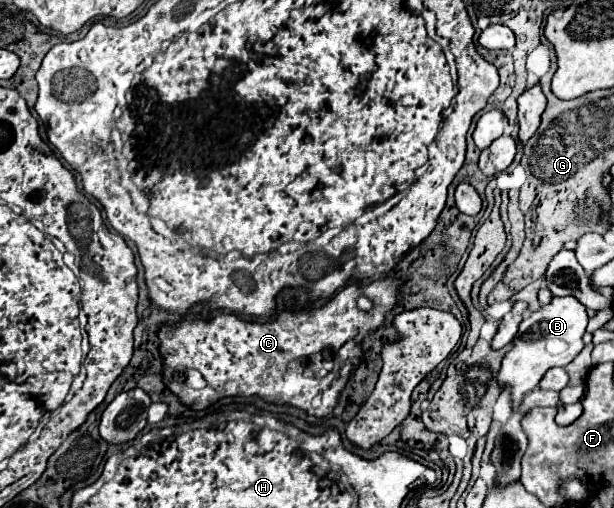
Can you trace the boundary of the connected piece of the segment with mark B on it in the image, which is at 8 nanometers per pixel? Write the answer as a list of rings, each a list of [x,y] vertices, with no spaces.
[[[554,297],[550,305],[544,305],[528,319],[520,323],[518,335],[514,339],[514,347],[504,355],[502,369],[498,373],[500,387],[510,389],[512,409],[518,411],[526,393],[534,391],[544,377],[544,373],[552,367],[566,367],[584,347],[582,335],[588,325],[586,307],[578,303],[574,297]]]

